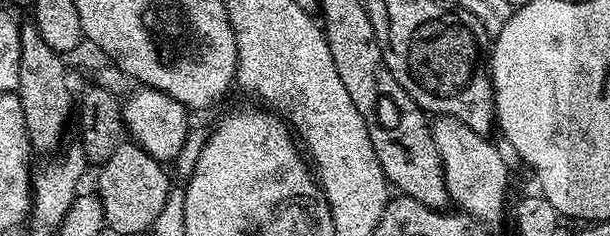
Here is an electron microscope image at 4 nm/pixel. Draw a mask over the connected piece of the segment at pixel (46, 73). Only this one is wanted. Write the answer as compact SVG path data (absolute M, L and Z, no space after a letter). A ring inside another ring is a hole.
M23 21L19 34L20 80L16 93L20 108L24 108L24 124L30 137L30 149L35 155L50 156L63 145L62 137L66 134L66 125L69 122L71 125L72 122L70 82L66 79L67 59L57 50L48 48L48 43L44 41L44 36L40 36L33 21Z

